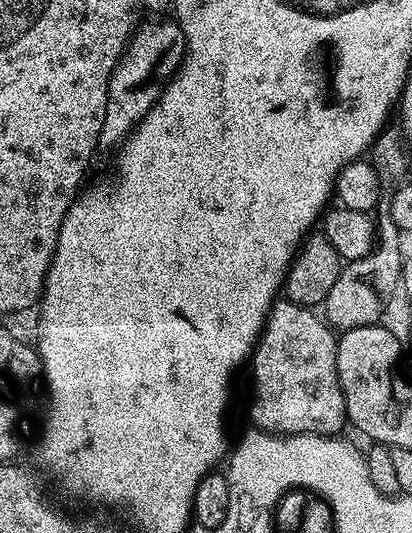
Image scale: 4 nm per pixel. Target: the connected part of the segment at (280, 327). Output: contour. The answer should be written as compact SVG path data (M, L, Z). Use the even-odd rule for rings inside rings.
M287 300L275 301L270 308L270 315L266 318L266 326L262 330L262 335L258 337L258 345L255 346L253 354L248 359L248 371L250 370L250 418L255 427L264 430L268 434L329 434L338 436L343 433L342 425L347 425L346 417L346 401L344 400L344 392L342 385L338 379L338 369L336 368L336 352L338 351L338 338L335 331L321 317L318 318L315 311L308 306L292 303Z

